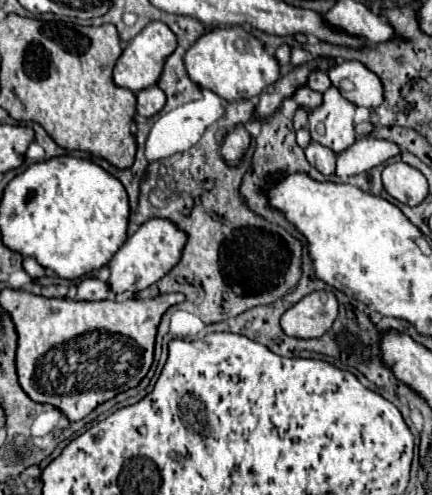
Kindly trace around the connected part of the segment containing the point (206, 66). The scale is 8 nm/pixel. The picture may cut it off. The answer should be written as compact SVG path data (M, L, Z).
M216 27L212 31L208 31L206 35L202 35L194 47L190 47L190 51L184 57L186 63L186 71L188 77L202 89L210 89L216 95L220 95L226 101L242 101L242 99L252 99L256 95L260 95L262 89L266 89L268 85L276 83L280 79L280 65L276 61L274 55L268 55L264 45L248 31L240 29L240 27Z

